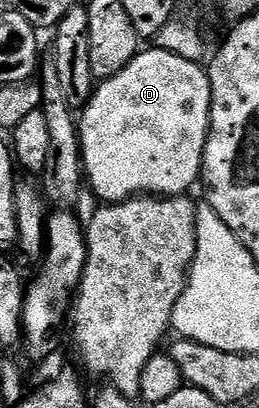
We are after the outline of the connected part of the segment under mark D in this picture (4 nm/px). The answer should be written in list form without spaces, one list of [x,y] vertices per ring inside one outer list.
[[[159,48],[141,49],[139,54],[118,72],[118,76],[105,78],[93,89],[92,98],[82,107],[82,113],[78,118],[80,128],[80,157],[84,160],[84,177],[87,185],[101,203],[124,202],[127,198],[135,198],[140,195],[148,196],[184,196],[189,193],[192,185],[199,183],[202,178],[204,165],[204,149],[208,139],[208,129],[212,119],[212,93],[210,92],[210,80],[207,69],[200,62],[191,62],[182,56],[174,56],[174,52],[166,52]]]

